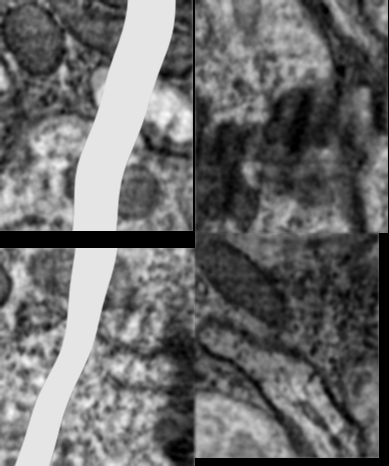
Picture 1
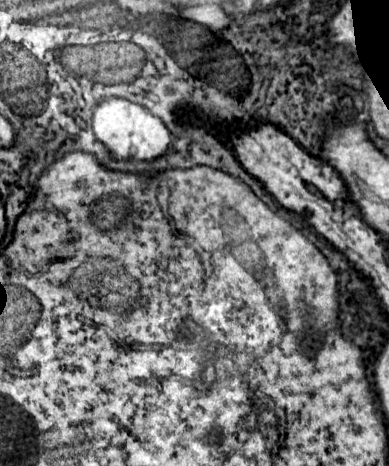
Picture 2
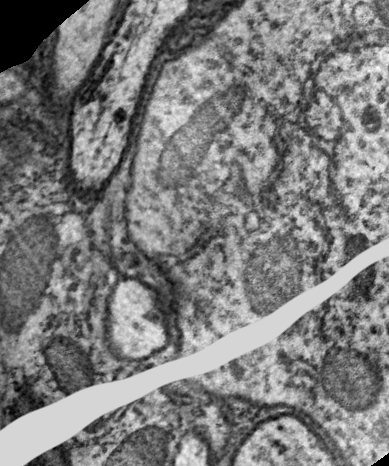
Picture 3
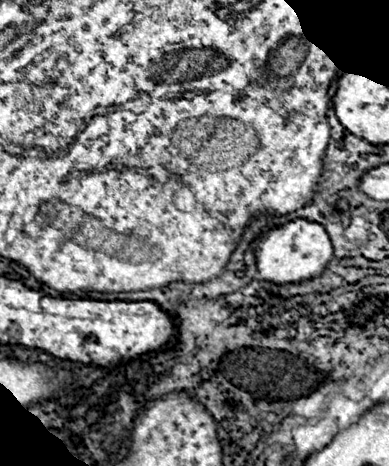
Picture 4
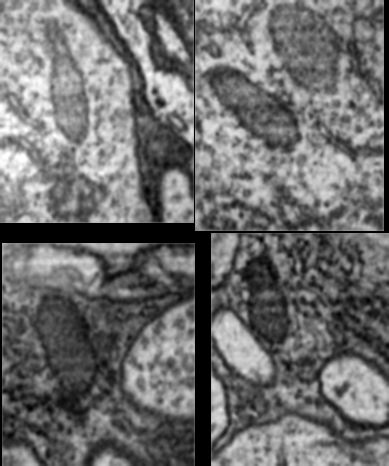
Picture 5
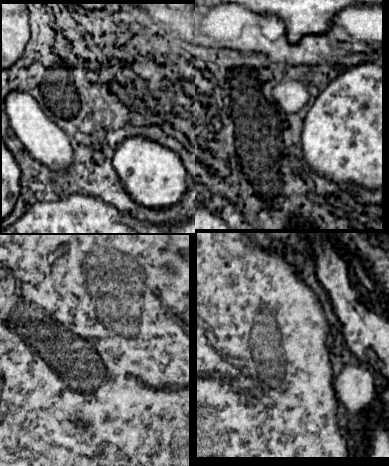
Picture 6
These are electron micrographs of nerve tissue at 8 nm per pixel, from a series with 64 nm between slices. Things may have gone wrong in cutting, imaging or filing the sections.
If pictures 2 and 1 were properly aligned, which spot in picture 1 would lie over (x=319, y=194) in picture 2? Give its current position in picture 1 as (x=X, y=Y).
(x=342, y=452)

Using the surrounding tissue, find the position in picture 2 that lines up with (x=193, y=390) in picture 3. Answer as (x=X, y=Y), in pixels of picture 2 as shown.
(x=63, y=167)

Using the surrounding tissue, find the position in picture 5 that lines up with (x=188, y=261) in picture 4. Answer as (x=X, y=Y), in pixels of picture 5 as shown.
(x=27, y=462)

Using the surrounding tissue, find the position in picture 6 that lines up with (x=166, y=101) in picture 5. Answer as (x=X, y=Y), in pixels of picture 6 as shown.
(x=364, y=336)

